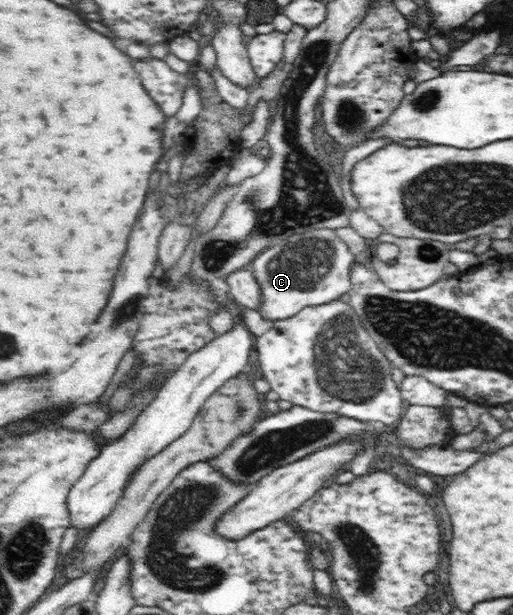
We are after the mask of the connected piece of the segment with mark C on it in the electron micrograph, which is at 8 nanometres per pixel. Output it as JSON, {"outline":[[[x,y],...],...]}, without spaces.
{"outline":[[[322,227],[320,230],[291,232],[250,262],[254,270],[252,274],[256,277],[262,293],[261,316],[267,320],[284,320],[298,314],[303,308],[328,305],[328,302],[338,300],[340,296],[350,292],[354,262],[354,254],[348,250],[348,246],[336,235],[334,229]]]}

